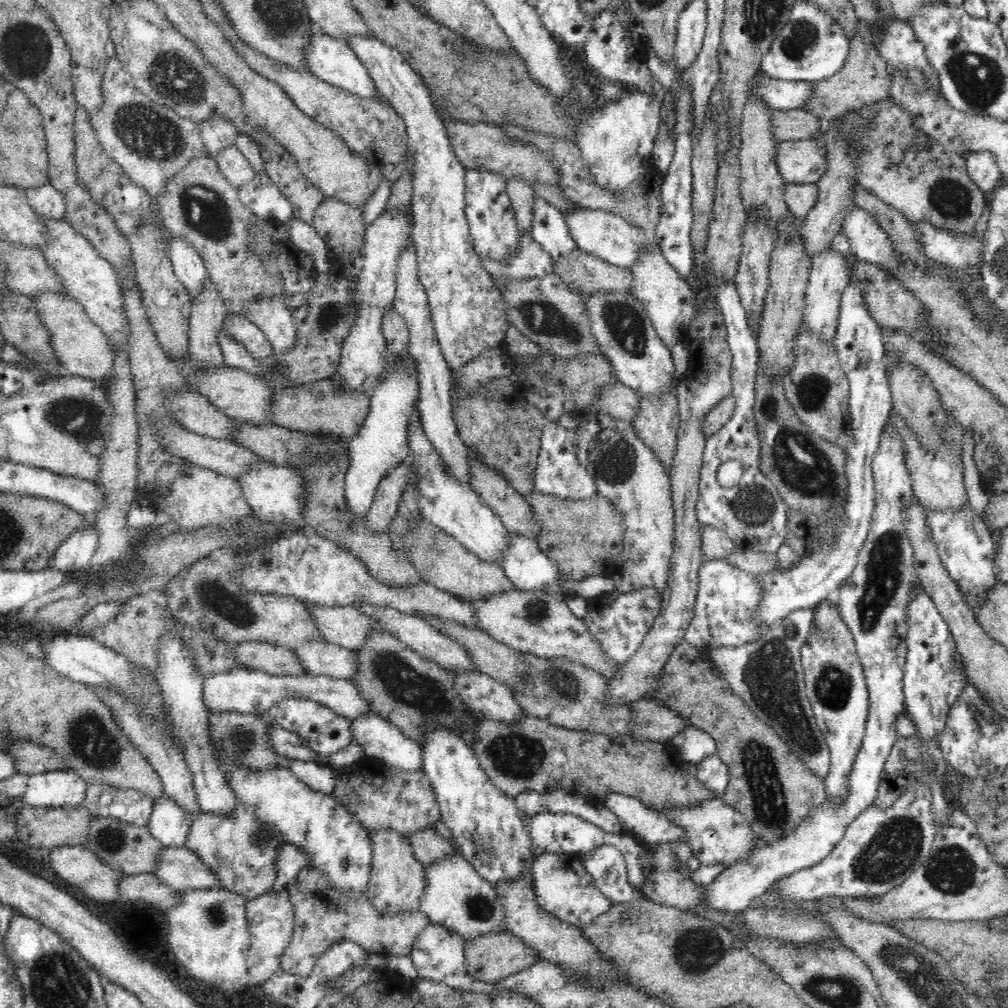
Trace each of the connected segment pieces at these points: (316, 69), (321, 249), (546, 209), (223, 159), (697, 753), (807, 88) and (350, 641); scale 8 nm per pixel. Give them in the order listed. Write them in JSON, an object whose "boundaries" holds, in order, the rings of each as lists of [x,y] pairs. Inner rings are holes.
{"boundaries":[[[[310,26],[310,44],[306,48],[306,63],[310,65],[311,72],[322,81],[340,87],[350,94],[355,94],[364,100],[376,98],[377,87],[371,78],[368,69],[352,50],[350,45],[324,34],[319,27]]],[[[290,219],[286,223],[289,228],[290,244],[300,252],[311,256],[318,271],[329,271],[331,269],[328,261],[330,260],[330,249],[325,240],[318,236],[312,223],[308,224],[300,219]]],[[[537,195],[534,196],[534,220],[530,232],[531,237],[551,256],[553,264],[564,262],[570,250],[577,248],[563,212]]],[[[234,145],[219,150],[212,157],[226,180],[237,189],[254,178],[251,162]]],[[[689,725],[686,730],[678,732],[670,742],[675,746],[684,761],[700,763],[717,752],[717,742],[703,730]]],[[[757,73],[749,83],[748,96],[764,99],[773,110],[794,110],[802,109],[814,91],[812,82],[777,80],[765,73]]],[[[306,604],[324,640],[346,648],[360,650],[368,634],[381,630],[374,619],[352,606],[313,606]]]]}

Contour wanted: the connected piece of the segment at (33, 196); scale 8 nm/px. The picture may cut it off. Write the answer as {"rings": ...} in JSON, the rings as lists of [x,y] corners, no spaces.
{"rings":[[[49,182],[38,188],[26,188],[26,199],[34,212],[43,218],[63,220],[66,212],[66,199]]]}

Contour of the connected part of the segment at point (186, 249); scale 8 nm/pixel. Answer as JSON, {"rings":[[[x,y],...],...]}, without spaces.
{"rings":[[[169,236],[169,258],[173,264],[176,277],[188,289],[190,300],[196,299],[205,288],[207,274],[204,261],[185,238]]]}

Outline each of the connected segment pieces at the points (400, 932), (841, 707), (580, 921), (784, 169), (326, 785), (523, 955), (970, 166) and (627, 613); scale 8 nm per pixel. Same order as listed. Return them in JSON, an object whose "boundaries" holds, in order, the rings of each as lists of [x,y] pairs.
{"boundaries":[[[[304,867],[299,870],[295,878],[286,886],[290,893],[290,901],[295,909],[295,925],[290,944],[285,948],[282,954],[279,966],[284,972],[296,974],[301,977],[308,976],[315,964],[318,962],[320,955],[337,942],[352,941],[361,946],[364,950],[378,953],[384,956],[406,956],[412,950],[412,944],[416,942],[418,934],[430,924],[431,920],[420,910],[414,913],[378,913],[368,897],[364,893],[348,896],[345,892],[329,886],[329,880],[320,872],[320,868]]],[[[824,599],[814,610],[810,632],[801,648],[801,663],[807,697],[831,752],[830,772],[823,780],[826,797],[840,805],[849,796],[849,777],[865,733],[869,692],[853,634],[832,599]]],[[[578,853],[538,855],[533,862],[533,889],[542,911],[581,929],[615,906],[595,885],[594,877],[585,869]]],[[[812,139],[778,142],[774,161],[785,184],[817,183],[827,169],[822,147]]],[[[294,759],[290,762],[290,771],[299,780],[302,780],[312,790],[333,794],[338,772],[326,764],[307,762],[306,760]]],[[[507,928],[500,930],[500,932],[490,932],[486,936],[476,936],[476,938],[466,941],[465,944],[467,973],[472,978],[482,982],[495,983],[532,966],[539,960],[533,954],[533,950],[530,950],[522,940],[514,936]]],[[[973,152],[968,155],[965,161],[970,179],[982,189],[982,192],[993,191],[995,186],[999,186],[1002,176],[998,161],[992,152]]],[[[638,588],[634,592],[611,591],[596,600],[598,608],[590,608],[584,616],[584,622],[594,641],[600,643],[602,651],[614,661],[622,664],[638,650],[644,638],[650,632],[655,618],[660,614],[662,606],[661,592],[655,588]]]]}

